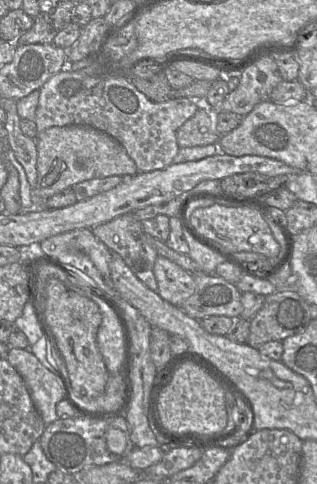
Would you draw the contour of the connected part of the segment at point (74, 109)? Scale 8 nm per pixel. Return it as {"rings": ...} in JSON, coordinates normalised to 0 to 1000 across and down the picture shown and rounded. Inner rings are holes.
{"rings":[[[202,143],[158,159],[123,184],[123,207],[110,238],[120,277],[170,260],[287,260],[363,285],[426,335],[435,355],[517,349],[546,337],[568,304],[558,295],[558,269],[599,246],[637,211],[593,202],[543,202],[521,211],[479,211],[413,169],[401,153],[303,151],[278,155]]]}

